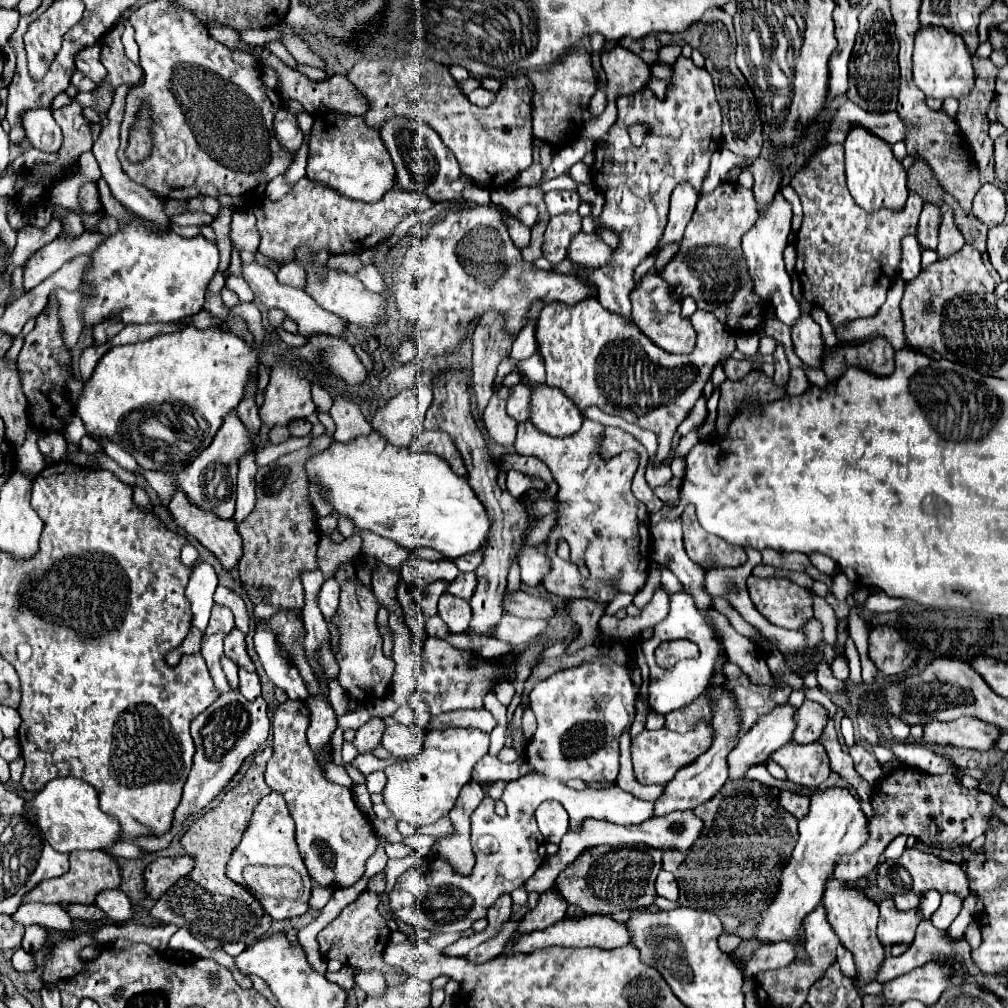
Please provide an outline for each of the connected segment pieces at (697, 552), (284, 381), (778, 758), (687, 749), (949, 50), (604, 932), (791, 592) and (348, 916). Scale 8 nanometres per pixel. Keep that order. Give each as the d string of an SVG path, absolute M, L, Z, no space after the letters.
M691 506L683 510L683 542L687 556L701 568L707 564L713 564L715 568L741 566L747 560L743 548L727 544L723 538L705 532L695 520L695 508Z
M277 364L271 368L271 380L265 392L265 402L259 408L261 420L271 426L289 424L291 420L307 418L315 412L311 400L311 384L299 376L289 364Z
M787 744L771 758L785 770L787 780L805 788L819 788L829 778L829 758L821 744Z
M705 722L697 724L695 730L687 734L677 734L667 728L661 730L645 730L639 736L633 738L631 742L631 756L633 756L633 768L635 776L641 784L659 784L665 786L679 768L691 764L699 754L707 752L711 746L711 730L707 728Z
M921 28L915 34L913 82L929 98L945 100L945 98L969 96L975 84L973 60L971 50L967 48L967 44L963 44L961 36L955 36L955 32L947 32L945 28Z
M591 914L591 916L583 916L583 918L563 918L561 922L539 930L539 932L531 932L521 936L515 946L513 952L533 952L539 948L547 948L547 946L599 946L599 948L619 948L629 944L631 934L627 932L625 924L617 924L611 916L603 916L603 914Z
M749 576L747 590L755 608L775 626L803 630L813 618L813 594L789 578Z
M367 890L361 892L361 896L341 912L341 916L337 916L327 928L323 928L317 934L321 956L325 956L327 960L339 960L345 966L363 968L363 970L379 970L383 974L391 970L383 962L383 954L375 954L375 952L381 952L381 946L385 950L391 936L391 930L385 918L379 914L377 906L379 906L379 894L367 892Z

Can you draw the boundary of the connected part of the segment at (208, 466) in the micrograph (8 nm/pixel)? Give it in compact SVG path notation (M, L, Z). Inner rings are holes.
M235 410L229 412L225 416L219 432L215 434L213 442L205 448L205 452L201 452L199 458L195 458L177 476L179 488L199 508L211 510L221 518L233 518L233 512L235 512L235 476L239 472L239 456L243 456L243 452L247 452L247 448L257 448L259 442L261 442L261 434L247 432L247 428L243 428L237 412Z

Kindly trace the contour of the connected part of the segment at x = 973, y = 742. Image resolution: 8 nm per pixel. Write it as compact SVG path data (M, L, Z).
M973 716L953 722L931 722L923 728L923 742L935 748L971 748L989 750L999 736L999 728Z

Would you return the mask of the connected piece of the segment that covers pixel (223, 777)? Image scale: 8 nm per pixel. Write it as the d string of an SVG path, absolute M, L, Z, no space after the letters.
M239 692L221 694L205 712L201 712L199 718L191 722L191 736L195 740L197 752L193 756L193 768L183 788L183 800L175 810L173 828L163 836L137 838L135 844L139 844L147 852L157 852L161 848L167 848L173 836L181 830L183 820L205 808L227 786L227 782L235 776L243 760L249 754L257 752L257 748L267 740L269 730L271 730L271 722L267 718L267 702L263 698L247 700Z

